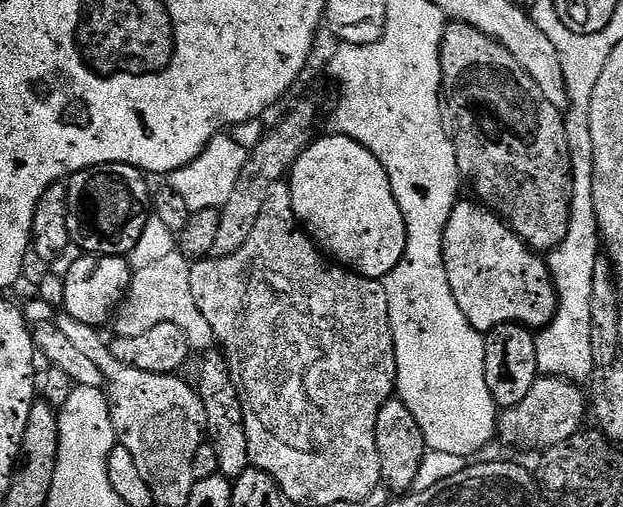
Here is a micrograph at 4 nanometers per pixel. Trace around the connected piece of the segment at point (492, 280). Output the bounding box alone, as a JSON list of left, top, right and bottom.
[441,201,556,331]

